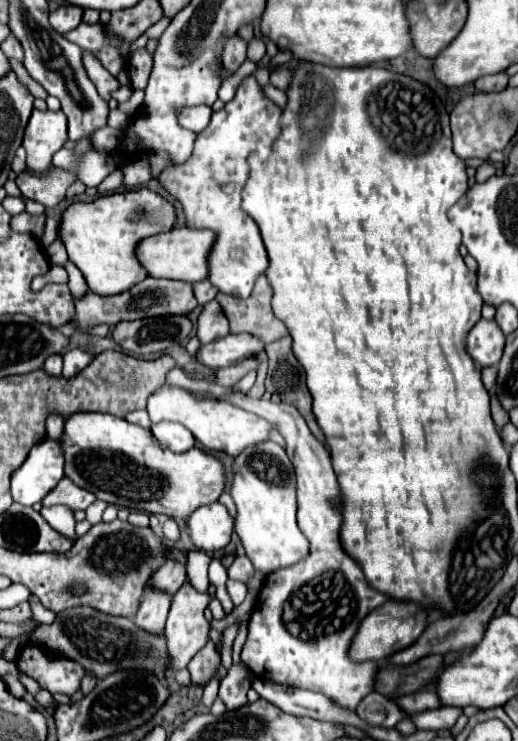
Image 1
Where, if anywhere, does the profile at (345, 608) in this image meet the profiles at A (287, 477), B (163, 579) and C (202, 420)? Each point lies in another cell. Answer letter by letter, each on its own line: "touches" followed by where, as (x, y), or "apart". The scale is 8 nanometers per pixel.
A: touches (296, 517)
B: apart
C: touches (249, 411)

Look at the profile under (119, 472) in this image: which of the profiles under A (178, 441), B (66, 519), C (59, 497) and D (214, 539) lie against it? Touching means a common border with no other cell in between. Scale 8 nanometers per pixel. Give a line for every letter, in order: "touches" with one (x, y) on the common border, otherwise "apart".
A: touches (168, 447)
B: apart
C: touches (80, 486)
D: touches (200, 507)

